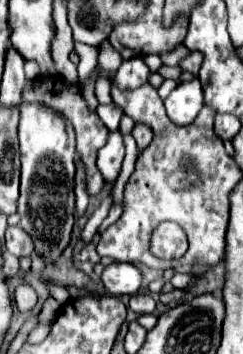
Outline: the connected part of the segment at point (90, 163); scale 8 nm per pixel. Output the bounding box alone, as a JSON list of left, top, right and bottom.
[23,77,107,197]

